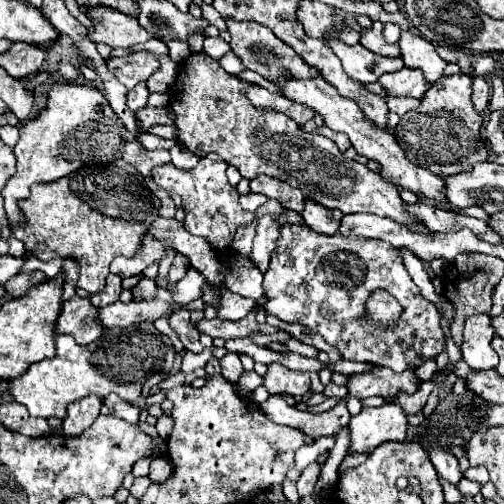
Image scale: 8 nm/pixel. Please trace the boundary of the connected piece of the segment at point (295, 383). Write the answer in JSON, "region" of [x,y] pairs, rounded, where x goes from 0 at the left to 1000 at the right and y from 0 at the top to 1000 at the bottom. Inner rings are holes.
{"region":[[[532,722],[532,742],[524,746],[524,766],[536,782],[579,782],[599,786],[615,774],[615,742],[571,734],[556,722]]]}

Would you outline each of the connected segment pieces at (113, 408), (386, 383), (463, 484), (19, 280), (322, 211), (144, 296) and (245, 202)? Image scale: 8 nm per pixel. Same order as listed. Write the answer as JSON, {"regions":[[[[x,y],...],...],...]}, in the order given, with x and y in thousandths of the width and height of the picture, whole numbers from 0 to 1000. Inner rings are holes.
{"regions":[[[[230,782],[210,786],[210,790],[206,790],[206,802],[218,810],[218,821],[222,821],[222,825],[246,829],[246,833],[254,833],[258,841],[274,841],[278,813],[274,813],[266,802],[258,802],[258,798],[250,798],[250,794],[234,790]]],[[[738,730],[722,742],[698,742],[690,754],[690,782],[702,790],[754,786],[766,798],[782,798],[790,778],[821,782],[833,770],[833,754],[825,746],[825,730],[810,730],[806,738],[774,738],[774,730]]],[[[923,946],[907,962],[909,972],[921,984],[940,986],[954,972],[954,962],[948,956],[933,954]]],[[[67,540],[67,544],[36,544],[36,548],[20,552],[8,567],[12,567],[16,583],[24,583],[28,591],[36,591],[36,587],[44,587],[56,571],[63,571],[67,563],[83,563],[83,560],[91,560],[91,556],[95,556],[95,552],[91,552],[91,544],[87,544],[87,540]]],[[[607,397],[607,413],[599,421],[603,440],[635,460],[635,464],[671,464],[671,440],[675,440],[675,421],[667,421],[667,437],[663,437],[663,421],[655,413],[639,413],[639,405],[623,405],[623,397]]],[[[282,552],[282,556],[262,571],[262,583],[266,583],[266,599],[274,599],[274,595],[294,595],[294,591],[310,591],[310,560],[298,556],[298,552]]],[[[496,381],[496,385],[488,385],[488,389],[480,389],[480,393],[476,393],[476,409],[480,409],[488,421],[508,421],[508,413],[512,413],[516,405],[524,405],[528,397],[532,397],[528,389]]]]}

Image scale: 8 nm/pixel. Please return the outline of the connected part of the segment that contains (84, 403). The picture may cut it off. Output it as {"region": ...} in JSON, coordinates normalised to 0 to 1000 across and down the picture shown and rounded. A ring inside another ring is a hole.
{"region":[[[171,786],[135,806],[135,821],[123,833],[123,857],[131,865],[159,865],[198,821],[202,794],[194,786]]]}

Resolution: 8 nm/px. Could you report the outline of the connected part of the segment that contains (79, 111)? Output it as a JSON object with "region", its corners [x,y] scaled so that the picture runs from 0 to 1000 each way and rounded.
{"region":[[[107,167],[95,183],[91,214],[67,238],[44,246],[40,278],[28,290],[32,345],[8,369],[8,405],[20,452],[36,452],[36,444],[44,444],[36,401],[60,389],[63,365],[119,357],[123,349],[163,333],[175,313],[198,313],[198,321],[230,317],[238,313],[254,274],[258,266],[198,179],[175,167]]]}

